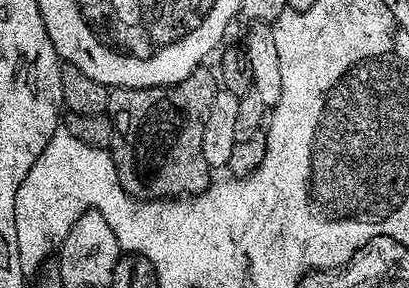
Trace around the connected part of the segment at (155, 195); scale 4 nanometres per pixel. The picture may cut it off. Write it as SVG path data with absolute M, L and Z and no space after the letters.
M200 66L188 78L168 85L167 88L111 88L105 115L110 117L114 136L109 151L116 157L118 177L127 196L144 200L168 200L186 198L210 187L212 169L204 162L204 122L208 122L208 110L212 110L212 98L220 91L220 80Z

